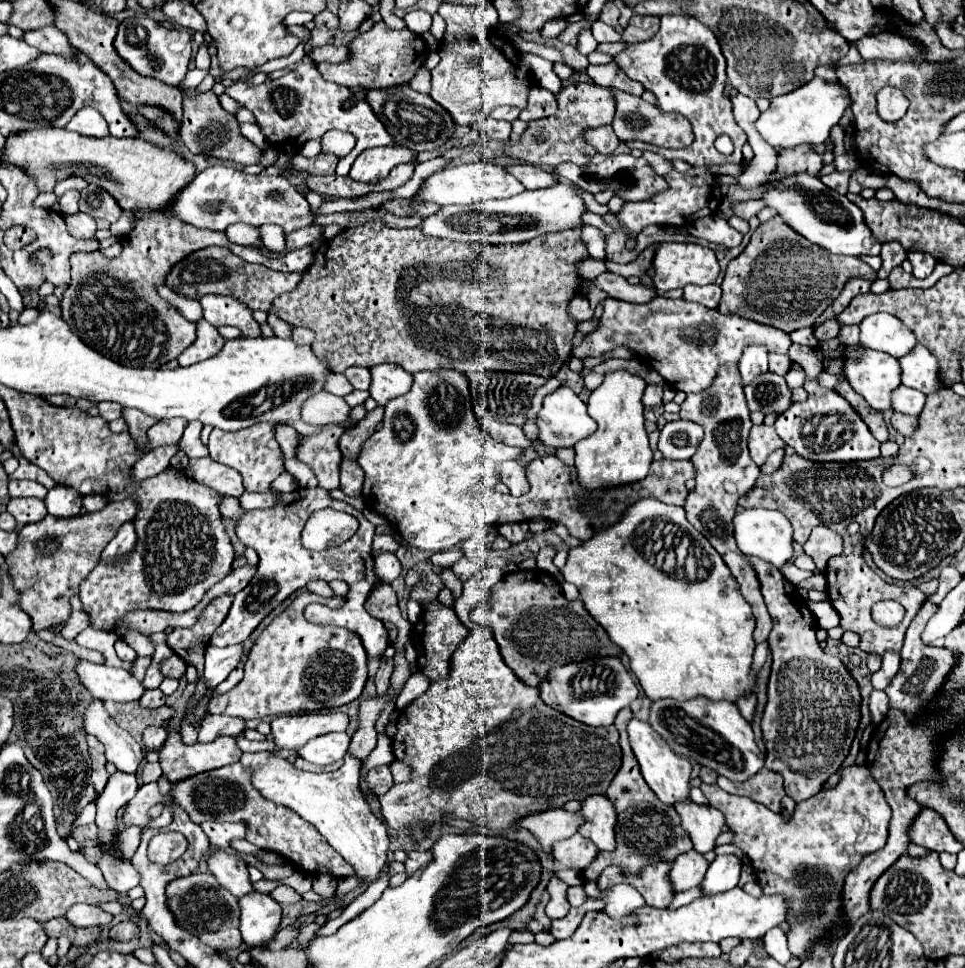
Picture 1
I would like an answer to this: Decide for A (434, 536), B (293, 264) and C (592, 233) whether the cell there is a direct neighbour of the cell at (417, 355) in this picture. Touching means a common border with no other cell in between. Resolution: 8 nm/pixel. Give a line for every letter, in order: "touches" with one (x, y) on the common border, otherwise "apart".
A: touches (441, 369)
B: touches (311, 263)
C: touches (583, 242)

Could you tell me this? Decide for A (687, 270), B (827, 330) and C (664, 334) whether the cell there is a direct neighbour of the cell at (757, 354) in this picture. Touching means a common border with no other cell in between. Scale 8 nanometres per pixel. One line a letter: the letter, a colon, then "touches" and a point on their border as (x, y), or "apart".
A: apart
B: apart
C: touches (749, 345)

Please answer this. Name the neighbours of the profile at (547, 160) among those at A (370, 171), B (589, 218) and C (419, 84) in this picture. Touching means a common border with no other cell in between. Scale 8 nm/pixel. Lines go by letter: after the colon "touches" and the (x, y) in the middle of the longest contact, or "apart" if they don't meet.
A: apart
B: apart
C: apart

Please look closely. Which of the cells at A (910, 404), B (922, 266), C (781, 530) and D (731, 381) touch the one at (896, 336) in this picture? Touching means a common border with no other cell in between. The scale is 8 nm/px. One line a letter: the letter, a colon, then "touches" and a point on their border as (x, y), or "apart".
A: apart
B: apart
C: apart
D: apart

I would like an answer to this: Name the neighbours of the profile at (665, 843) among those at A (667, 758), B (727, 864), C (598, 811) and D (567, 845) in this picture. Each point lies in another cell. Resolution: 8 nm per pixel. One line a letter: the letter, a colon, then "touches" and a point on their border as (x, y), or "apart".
A: touches (640, 770)
B: apart
C: touches (614, 824)
D: touches (591, 861)

